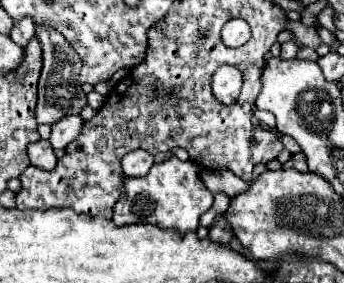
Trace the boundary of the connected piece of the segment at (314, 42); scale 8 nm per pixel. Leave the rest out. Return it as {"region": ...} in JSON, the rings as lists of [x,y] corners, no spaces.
{"region":[[[287,20],[287,26],[285,26],[289,32],[293,32],[295,40],[301,42],[303,46],[309,46],[309,48],[315,48],[321,44],[317,32],[313,30],[313,26],[305,26],[301,22],[293,22],[293,20]]]}

